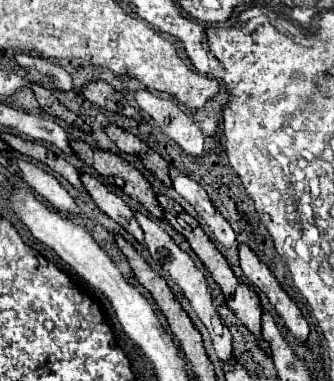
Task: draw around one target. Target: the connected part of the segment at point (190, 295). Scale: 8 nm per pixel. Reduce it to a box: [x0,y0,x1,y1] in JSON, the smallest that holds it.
[135,213,233,365]

